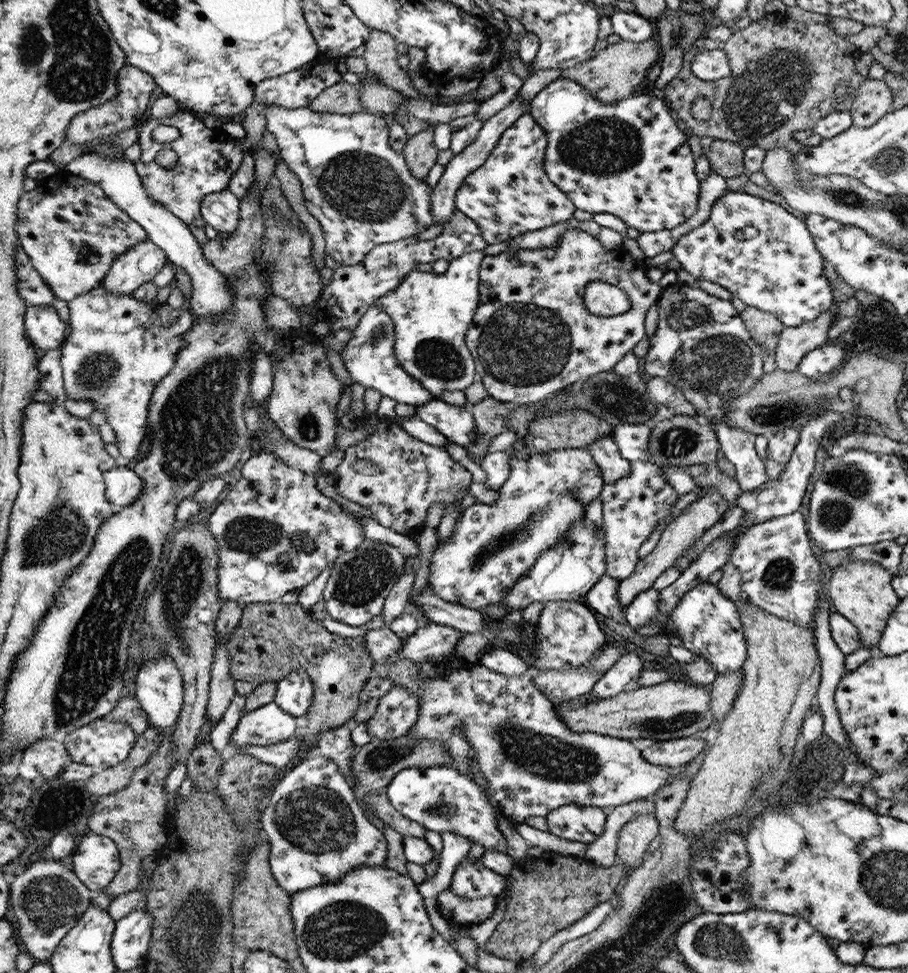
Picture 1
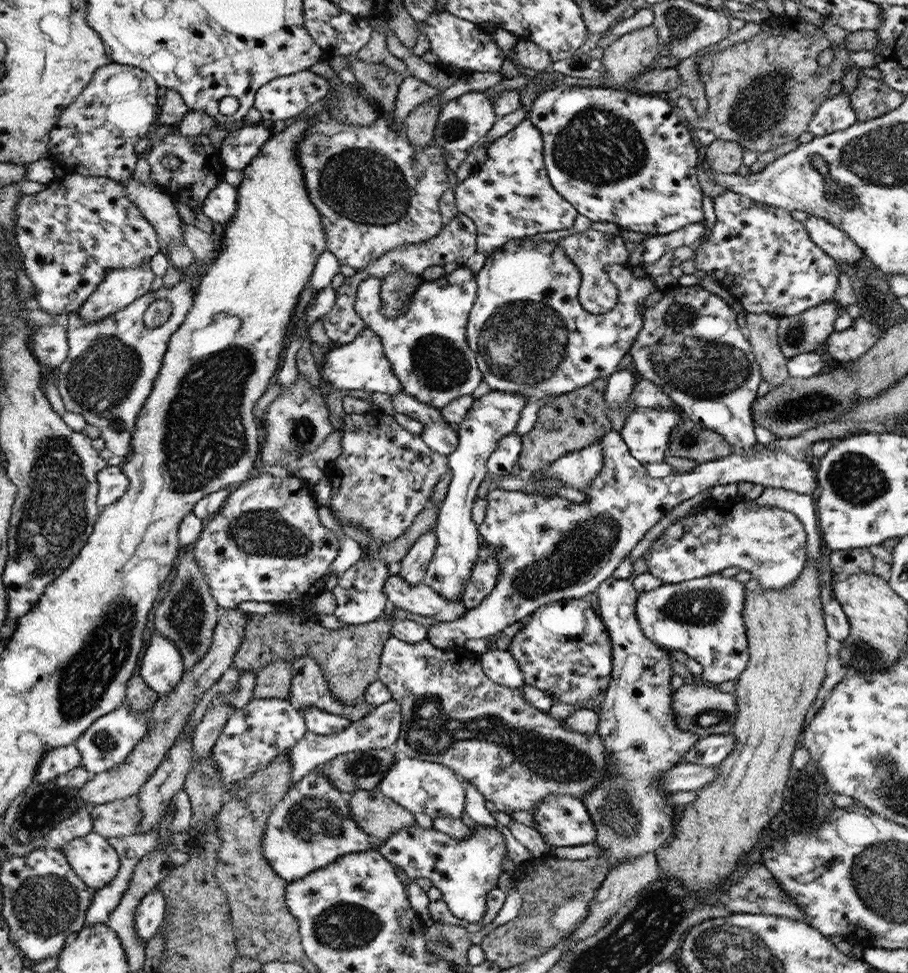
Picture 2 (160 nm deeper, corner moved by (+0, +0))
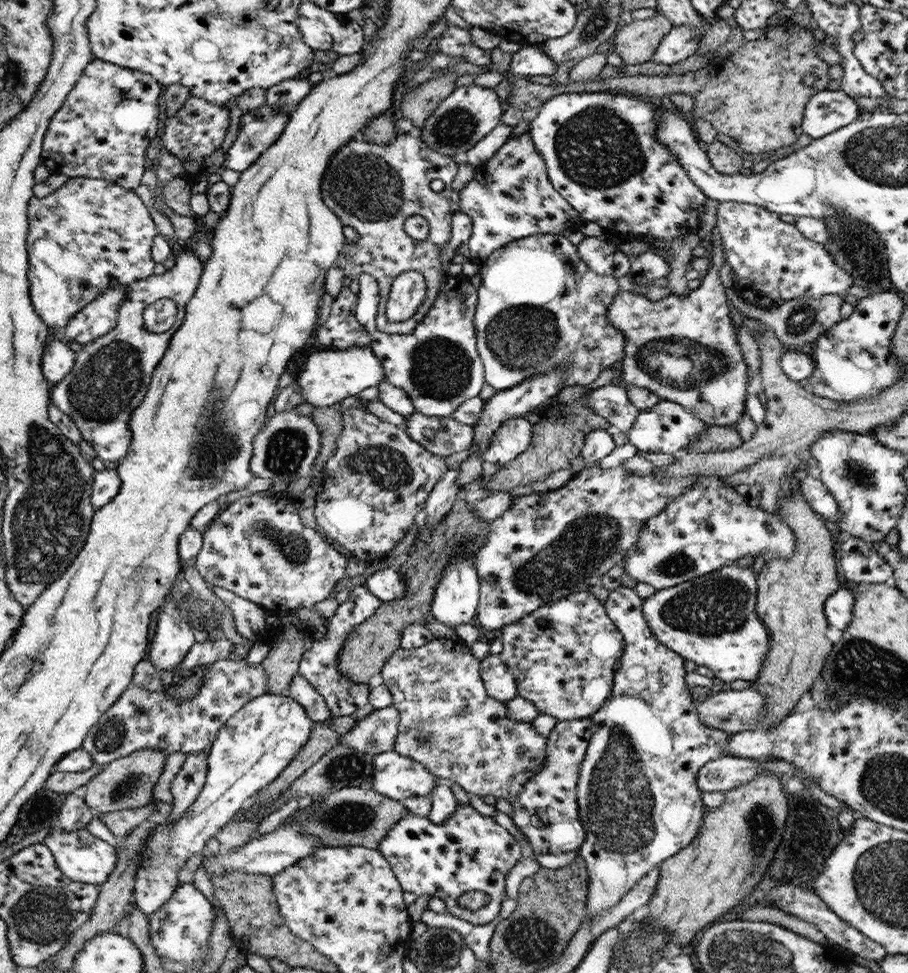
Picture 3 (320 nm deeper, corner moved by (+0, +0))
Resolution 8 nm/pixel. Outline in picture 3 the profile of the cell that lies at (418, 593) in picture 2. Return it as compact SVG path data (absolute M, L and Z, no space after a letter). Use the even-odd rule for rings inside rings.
M394 567L370 574L363 584L383 602L404 598L408 586L408 583L404 582L404 575L400 575L400 570L396 570Z

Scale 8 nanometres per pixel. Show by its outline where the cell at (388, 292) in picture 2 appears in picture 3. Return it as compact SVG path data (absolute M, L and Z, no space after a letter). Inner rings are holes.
M415 132L397 134L396 139L392 139L390 143L386 144L366 143L359 137L344 145L331 158L331 164L328 165L326 176L323 177L323 185L320 187L323 202L339 215L344 225L352 227L360 235L357 242L346 242L336 266L342 267L348 277L366 273L378 281L379 301L378 312L376 312L378 326L387 334L412 334L416 325L419 325L427 316L431 305L434 305L436 298L439 297L440 289L446 283L446 267L439 256L448 242L448 226L456 213L452 210L450 184L456 176L457 167L458 163L452 159L452 156L440 154L434 147L428 146L425 140L420 139ZM432 178L439 182L443 191L432 192L432 188L430 188ZM416 215L424 217L430 225L428 238L424 241L415 240L406 230L408 218ZM409 270L417 270L424 276L427 284L426 298L414 316L404 322L393 323L388 321L386 316L386 300L388 300L394 279Z

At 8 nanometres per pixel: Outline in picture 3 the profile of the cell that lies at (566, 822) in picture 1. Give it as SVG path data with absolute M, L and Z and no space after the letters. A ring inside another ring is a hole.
M591 717L578 720L562 720L547 735L547 761L543 768L528 782L518 798L511 802L512 823L525 834L535 854L560 854L578 850L586 838L586 832L580 824L576 798L579 769L586 760L588 746L594 736Z

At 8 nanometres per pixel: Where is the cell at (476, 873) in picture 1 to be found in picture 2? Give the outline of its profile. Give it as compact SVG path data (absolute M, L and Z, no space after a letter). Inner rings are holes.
M416 824L388 837L378 851L392 863L392 866L404 870L411 881L415 881L417 878L430 880L440 890L443 901L447 903L456 918L468 922L480 922L487 912L488 893L492 889L498 888L498 878L504 870L502 864L504 864L504 854L506 854L506 840L504 840L502 832L496 827L478 824L478 826L470 827L469 830L471 837L458 840L452 838L449 834L440 832L437 828L425 829Z

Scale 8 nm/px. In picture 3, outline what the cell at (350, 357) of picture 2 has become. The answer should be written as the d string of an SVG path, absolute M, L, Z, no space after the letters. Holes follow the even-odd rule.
M354 346L348 350L324 349L312 353L305 362L304 370L296 378L305 402L320 408L335 405L366 388L378 386L386 378L386 371L370 346Z

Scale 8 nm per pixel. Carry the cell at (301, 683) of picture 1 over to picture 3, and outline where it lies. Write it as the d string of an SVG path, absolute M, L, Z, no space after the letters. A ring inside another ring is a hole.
M364 584L354 587L353 590L350 589L348 601L340 603L334 616L329 618L325 626L327 628L326 636L317 639L314 645L309 645L299 662L300 676L306 678L306 682L312 684L312 687L324 697L331 714L336 717L354 714L356 710L360 710L362 706L369 703L370 684L352 684L347 676L340 674L338 670L339 654L347 641L347 636L355 631L356 626L374 617L382 605L383 600L372 594Z

